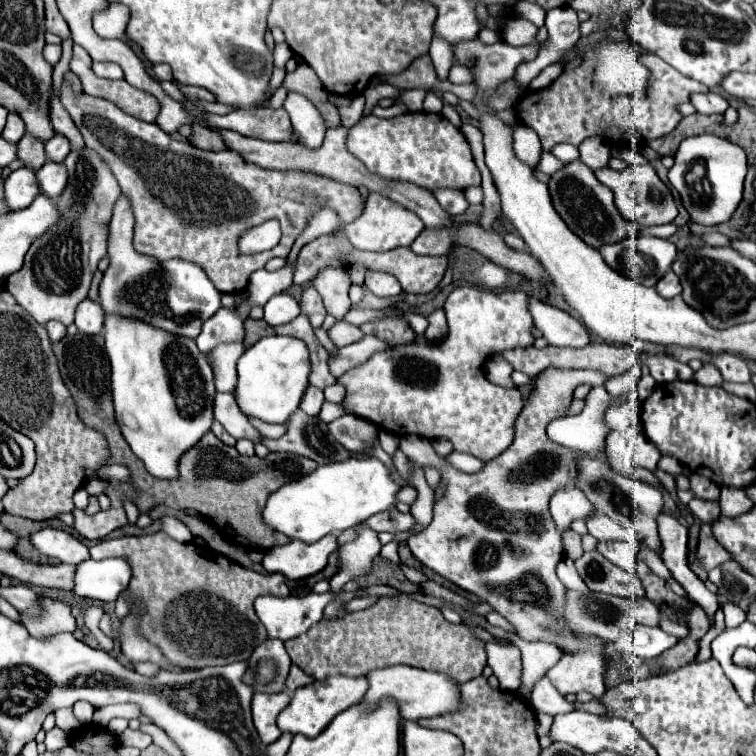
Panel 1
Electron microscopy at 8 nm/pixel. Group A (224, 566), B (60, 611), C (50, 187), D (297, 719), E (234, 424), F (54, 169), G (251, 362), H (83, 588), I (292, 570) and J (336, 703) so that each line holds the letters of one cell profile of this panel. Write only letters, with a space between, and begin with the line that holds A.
A
B
C F
D J
E
G
H
I

